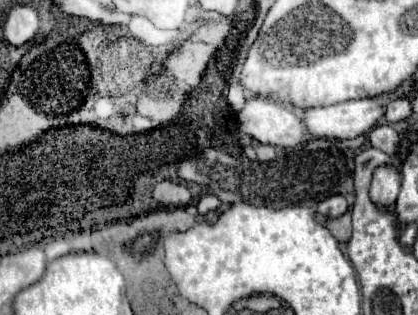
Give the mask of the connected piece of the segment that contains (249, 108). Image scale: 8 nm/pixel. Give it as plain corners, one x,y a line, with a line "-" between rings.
267,97
247,99
237,115
237,125
253,139
277,147
297,147
305,141
305,123
293,109

